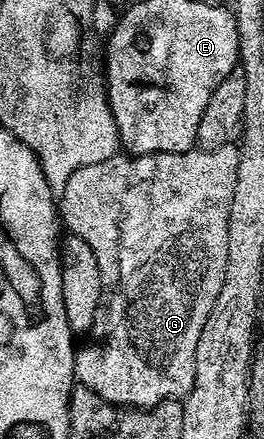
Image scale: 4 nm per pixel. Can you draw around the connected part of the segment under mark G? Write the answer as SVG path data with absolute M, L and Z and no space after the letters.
M236 144L218 149L194 147L185 153L139 153L103 159L103 163L79 167L79 171L67 179L67 187L60 189L59 220L72 236L83 239L83 243L95 251L101 276L101 305L97 308L95 323L88 338L89 345L76 350L76 380L111 404L147 410L170 399L184 399L191 391L195 383L195 347L199 347L203 323L207 323L207 315L211 315L211 307L215 307L215 299L219 299L219 291L223 291L223 279L227 271L227 219L231 215L231 199L235 199L235 174L238 171L239 148Z

